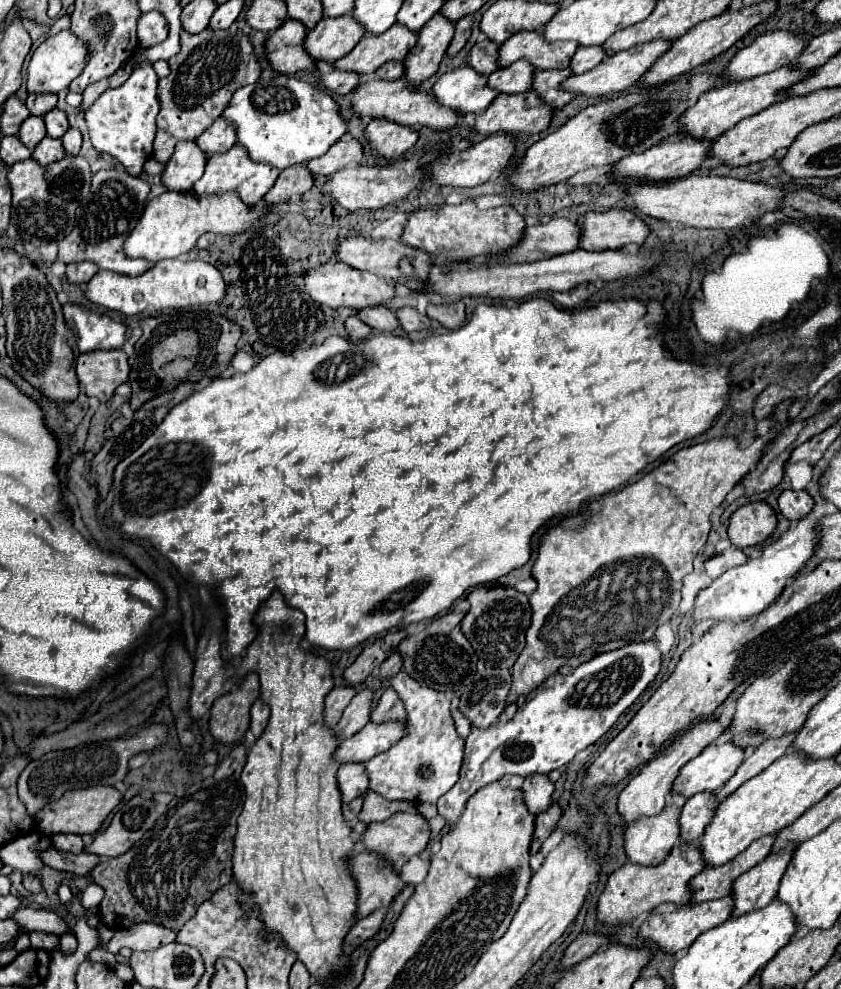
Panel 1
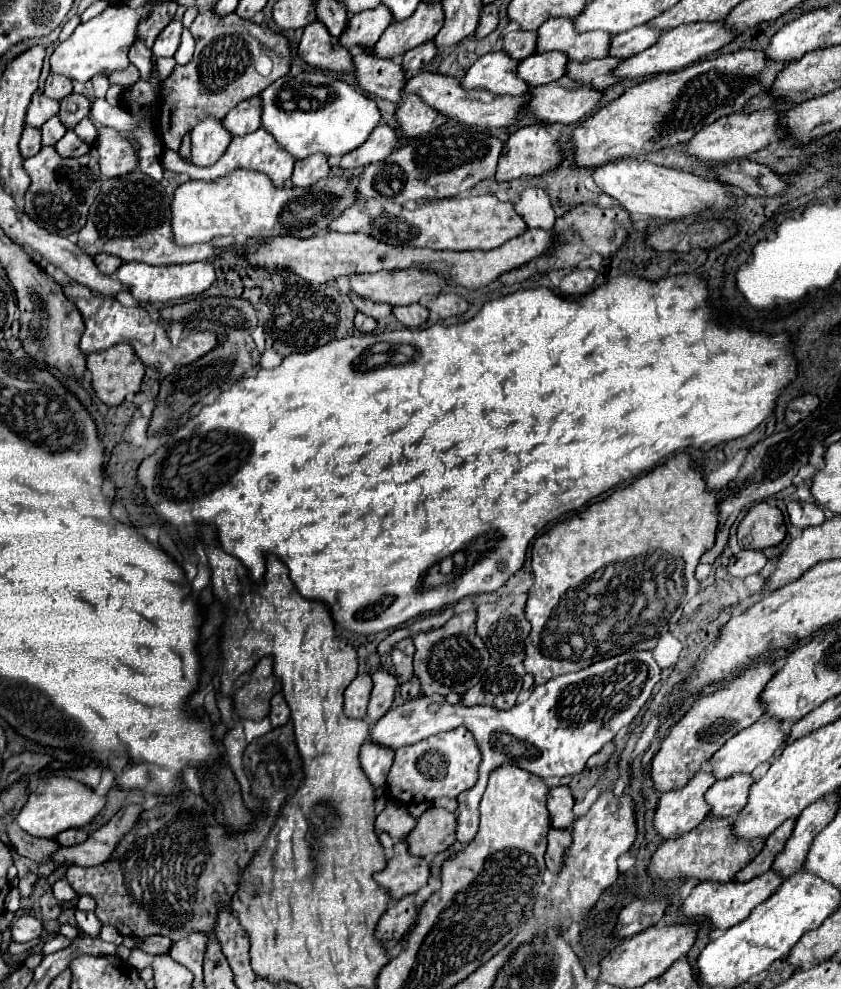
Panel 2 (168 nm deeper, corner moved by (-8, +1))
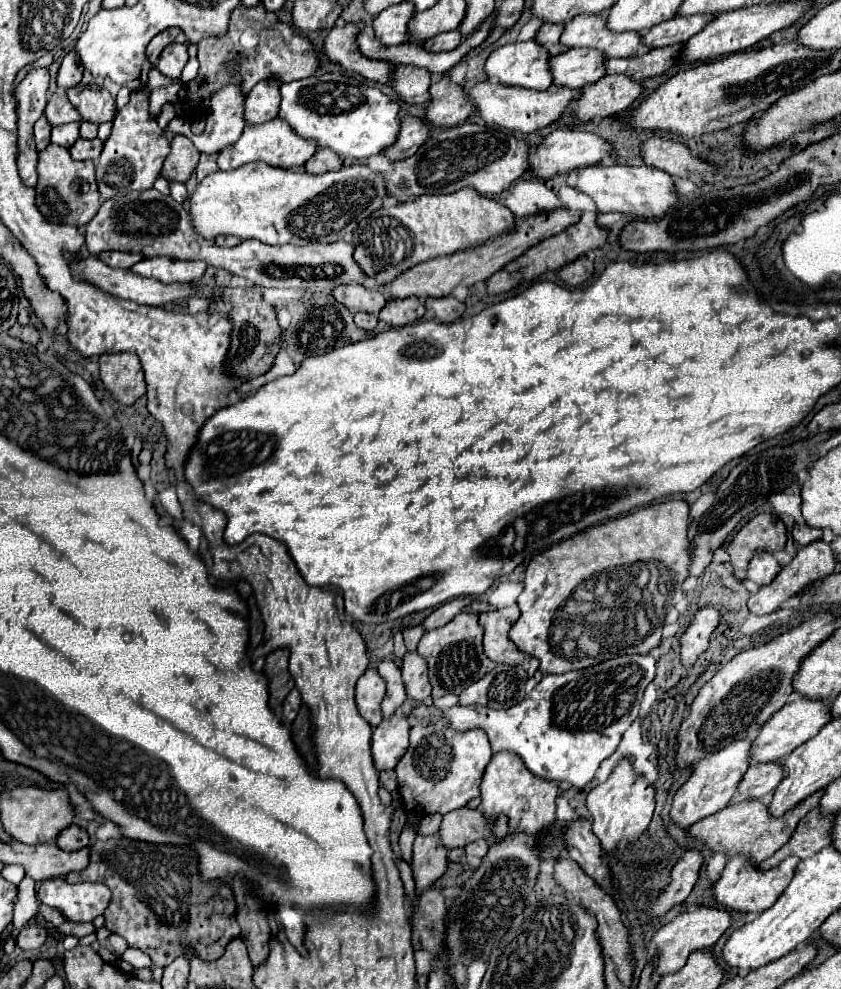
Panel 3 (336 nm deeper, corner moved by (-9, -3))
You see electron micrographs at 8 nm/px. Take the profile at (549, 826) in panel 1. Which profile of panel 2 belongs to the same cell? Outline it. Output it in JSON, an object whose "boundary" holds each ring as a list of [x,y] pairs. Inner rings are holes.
{"boundary":[[[554,830],[548,832],[548,850],[546,850],[546,866],[552,874],[556,874],[562,866],[564,850],[570,846],[570,830]]]}

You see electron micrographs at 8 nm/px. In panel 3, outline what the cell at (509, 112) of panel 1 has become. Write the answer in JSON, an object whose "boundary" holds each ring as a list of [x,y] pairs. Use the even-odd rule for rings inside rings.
{"boundary":[[[609,74],[595,84],[581,88],[581,96],[571,106],[571,112],[583,122],[593,116],[615,116],[633,106],[641,96],[643,86],[627,74]]]}

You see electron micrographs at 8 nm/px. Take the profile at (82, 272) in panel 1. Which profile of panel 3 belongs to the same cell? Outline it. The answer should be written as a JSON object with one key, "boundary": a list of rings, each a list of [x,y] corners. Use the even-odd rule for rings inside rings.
{"boundary":[[[103,252],[99,258],[109,264],[109,266],[119,266],[119,268],[131,268],[139,260],[143,260],[143,254],[129,254],[129,252]]]}

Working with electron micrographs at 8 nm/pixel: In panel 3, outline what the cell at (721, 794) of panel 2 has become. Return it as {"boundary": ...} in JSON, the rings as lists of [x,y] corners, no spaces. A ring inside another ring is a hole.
{"boundary":[[[779,762],[751,764],[737,792],[749,798],[765,798],[767,794],[773,794],[777,782],[781,780],[783,780],[783,768]]]}

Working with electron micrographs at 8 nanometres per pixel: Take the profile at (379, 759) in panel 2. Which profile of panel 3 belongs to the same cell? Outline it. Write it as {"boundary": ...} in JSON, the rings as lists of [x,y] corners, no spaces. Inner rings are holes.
{"boundary":[[[399,712],[383,718],[383,722],[375,728],[371,750],[377,770],[391,770],[397,766],[409,746],[409,730],[409,718]]]}

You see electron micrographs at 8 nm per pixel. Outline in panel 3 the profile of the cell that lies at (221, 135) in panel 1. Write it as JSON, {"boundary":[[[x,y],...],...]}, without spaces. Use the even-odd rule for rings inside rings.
{"boundary":[[[263,80],[259,82],[251,94],[247,94],[247,124],[263,124],[273,120],[279,112],[279,80]]]}

